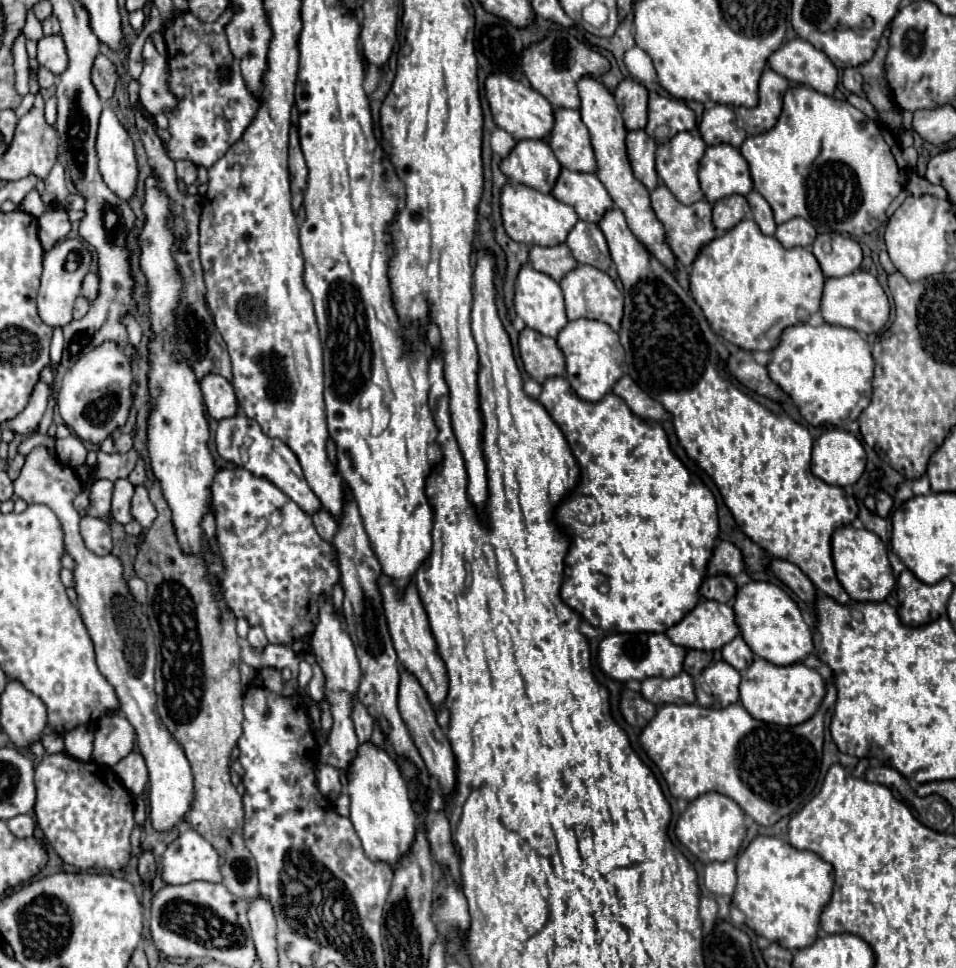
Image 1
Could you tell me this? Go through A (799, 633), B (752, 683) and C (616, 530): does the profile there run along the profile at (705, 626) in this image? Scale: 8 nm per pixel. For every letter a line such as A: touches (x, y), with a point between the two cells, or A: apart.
A: touches (735, 619)
B: apart
C: touches (684, 616)

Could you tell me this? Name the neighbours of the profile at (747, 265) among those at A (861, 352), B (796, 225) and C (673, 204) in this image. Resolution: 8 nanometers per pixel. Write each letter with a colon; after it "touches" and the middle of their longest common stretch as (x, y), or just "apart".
A: touches (793, 325)
B: touches (792, 246)
C: touches (700, 250)

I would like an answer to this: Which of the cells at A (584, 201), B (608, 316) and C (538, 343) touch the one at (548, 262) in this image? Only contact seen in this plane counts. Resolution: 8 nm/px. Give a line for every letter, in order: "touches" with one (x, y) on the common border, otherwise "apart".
A: apart
B: touches (569, 272)
C: apart

